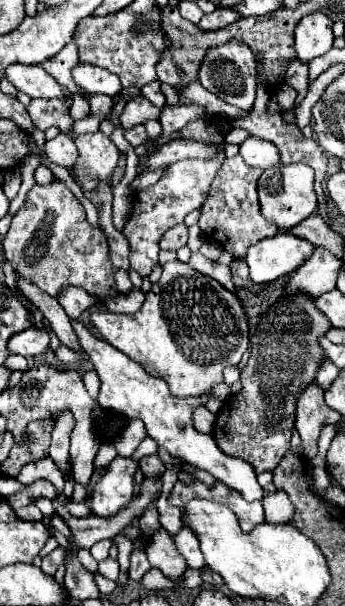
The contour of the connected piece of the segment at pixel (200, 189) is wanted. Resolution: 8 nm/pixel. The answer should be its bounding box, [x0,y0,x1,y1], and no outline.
[122,153,224,275]

